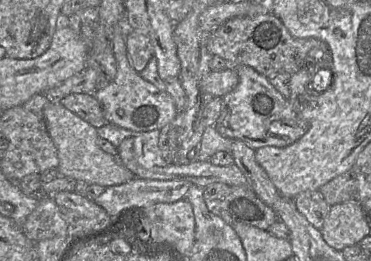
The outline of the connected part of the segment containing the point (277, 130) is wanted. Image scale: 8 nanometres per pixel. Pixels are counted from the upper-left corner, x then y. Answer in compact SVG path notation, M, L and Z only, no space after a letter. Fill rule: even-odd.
M215 55L211 58L209 67L211 71L233 69L239 77L237 86L221 97L221 112L214 127L222 136L242 140L256 150L265 146L286 147L308 130L308 123L297 116L288 99L275 89L267 77L252 67L230 63Z

